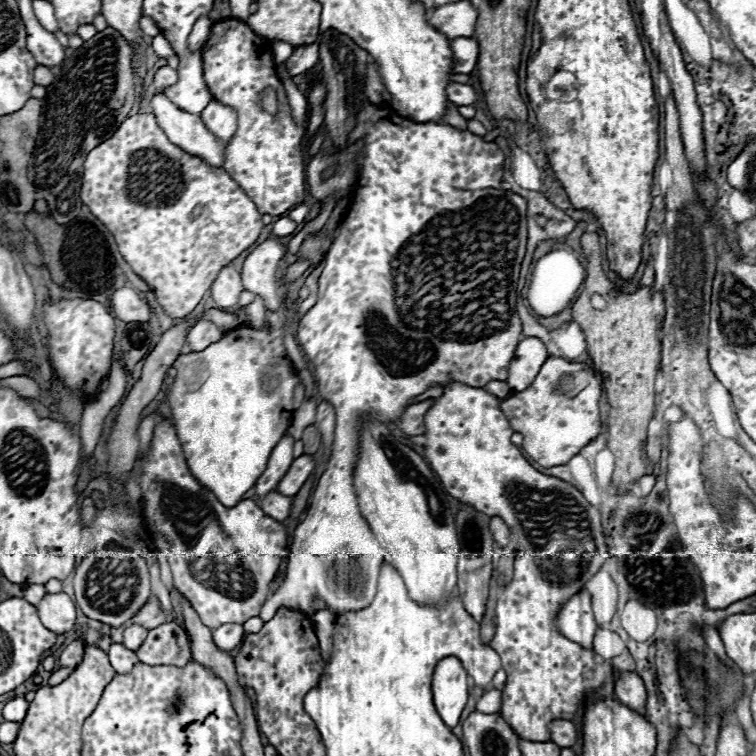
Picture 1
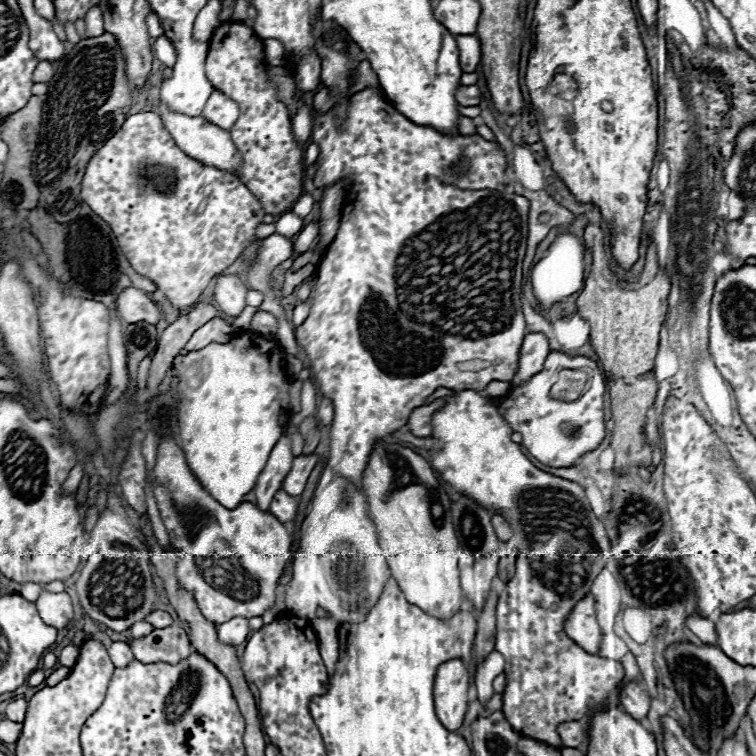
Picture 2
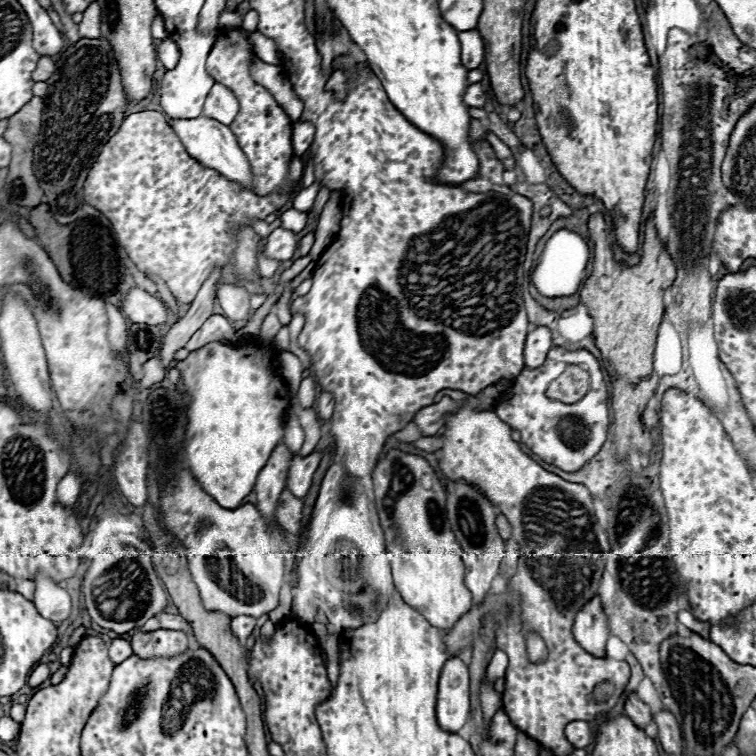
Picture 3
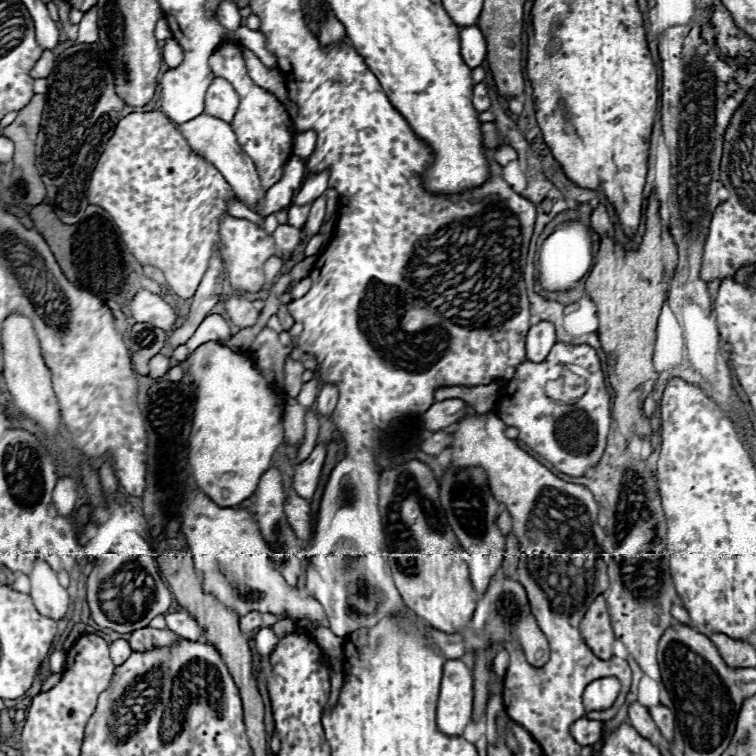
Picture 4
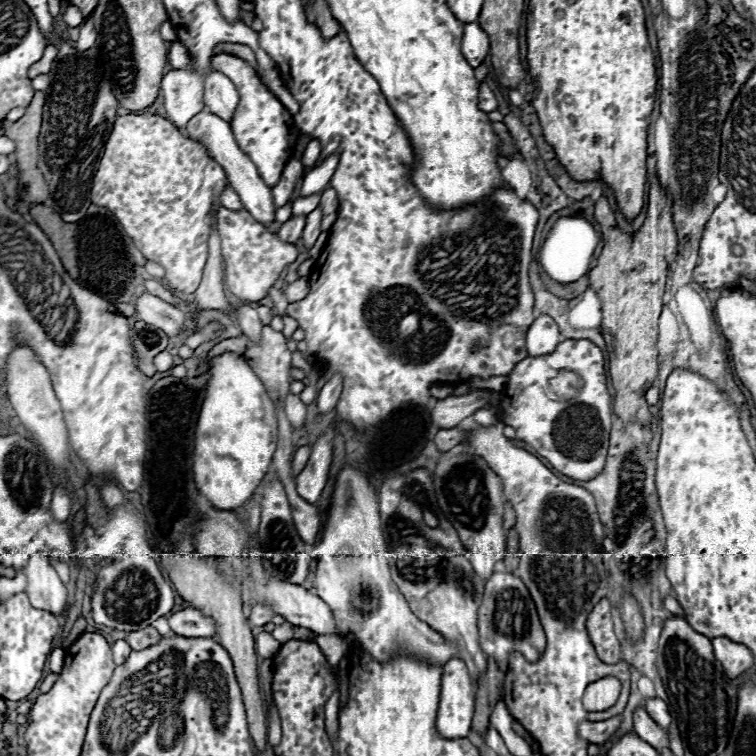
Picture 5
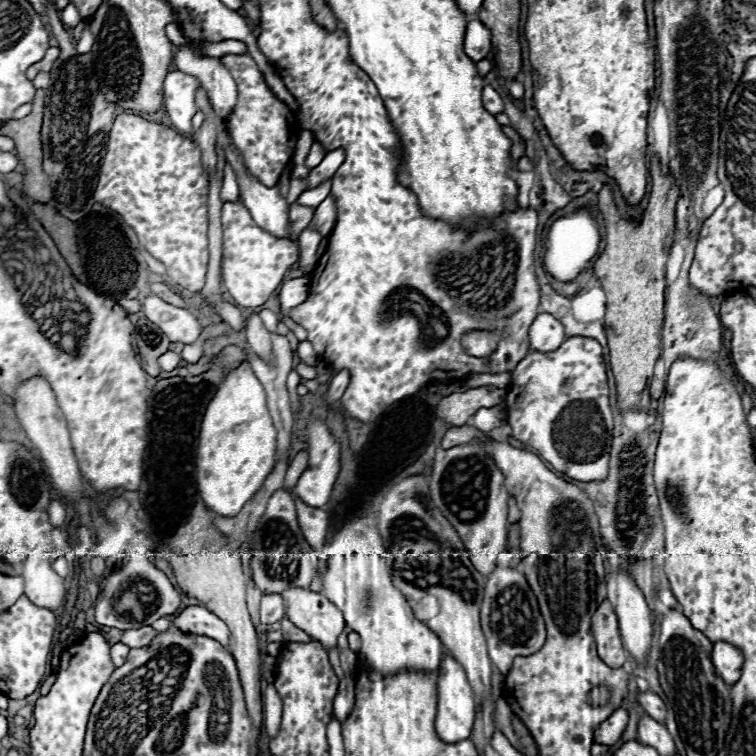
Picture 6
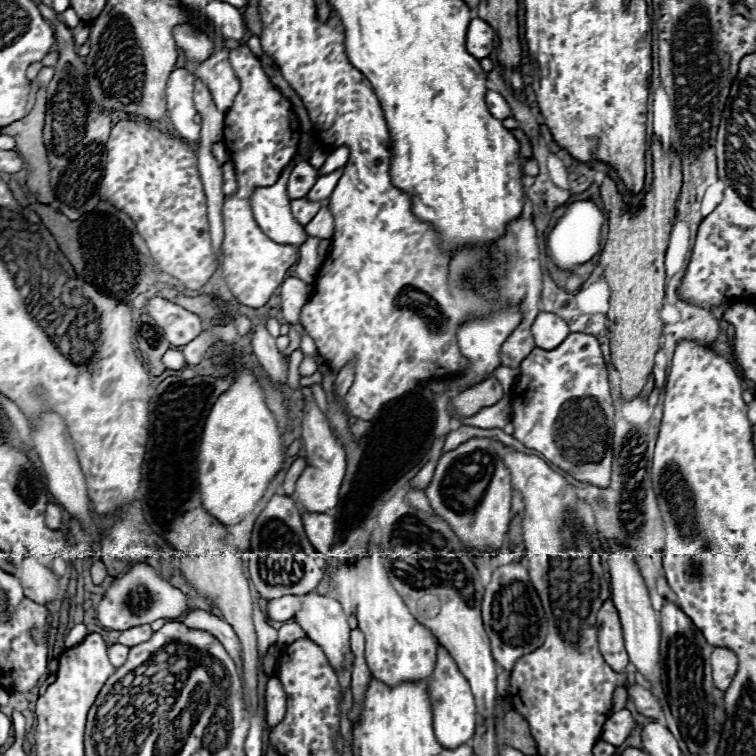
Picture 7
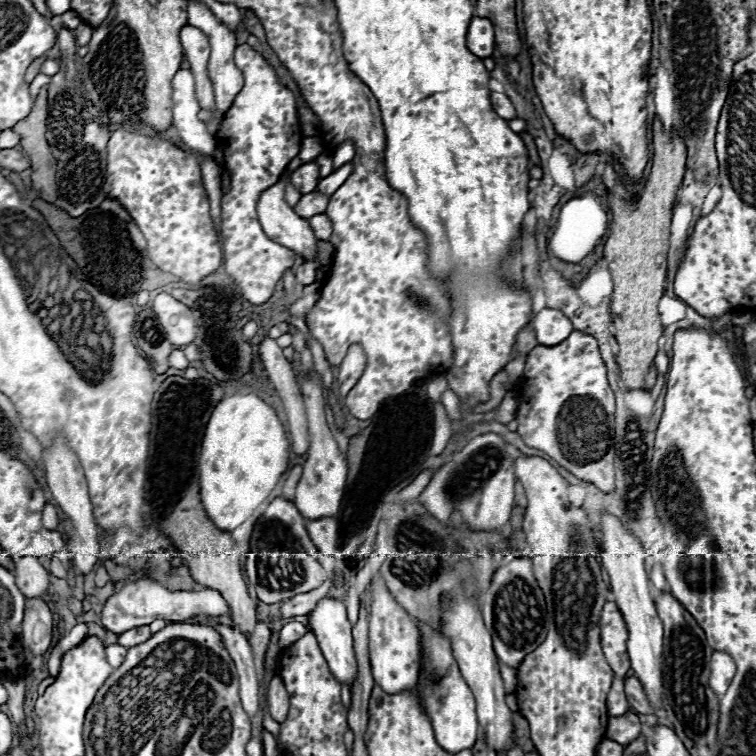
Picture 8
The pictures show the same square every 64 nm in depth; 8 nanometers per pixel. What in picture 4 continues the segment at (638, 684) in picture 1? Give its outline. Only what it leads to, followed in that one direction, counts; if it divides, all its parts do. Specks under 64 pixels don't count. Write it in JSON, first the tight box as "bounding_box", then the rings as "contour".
{"bounding_box":[628,702,656,738],"contour":[[[632,702],[628,706],[628,722],[644,736],[644,738],[650,738],[652,730],[656,728],[656,724],[652,722],[652,716],[648,714],[648,708],[638,704],[638,702]]]}

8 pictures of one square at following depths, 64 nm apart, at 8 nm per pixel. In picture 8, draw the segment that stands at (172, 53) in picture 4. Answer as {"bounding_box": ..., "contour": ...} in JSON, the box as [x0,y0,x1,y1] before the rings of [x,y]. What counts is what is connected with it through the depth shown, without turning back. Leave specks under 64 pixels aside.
{"bounding_box":[208,16,244,112],"contour":[[[214,16],[214,52],[208,60],[208,76],[216,94],[216,108],[226,112],[236,94],[242,90],[244,78],[240,70],[232,62],[232,54],[236,48],[236,36]]]}

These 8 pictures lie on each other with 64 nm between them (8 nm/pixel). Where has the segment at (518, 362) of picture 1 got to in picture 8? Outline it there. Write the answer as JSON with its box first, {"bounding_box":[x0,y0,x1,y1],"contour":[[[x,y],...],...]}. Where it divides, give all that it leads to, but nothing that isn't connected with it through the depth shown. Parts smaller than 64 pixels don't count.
{"bounding_box":[534,308,572,346],"contour":[[[544,308],[534,316],[534,332],[540,346],[556,346],[570,336],[572,322],[560,312],[552,308]]]}

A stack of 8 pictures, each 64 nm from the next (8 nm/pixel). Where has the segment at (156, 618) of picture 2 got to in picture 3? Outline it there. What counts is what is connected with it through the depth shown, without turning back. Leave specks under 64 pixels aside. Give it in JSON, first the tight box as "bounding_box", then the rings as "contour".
{"bounding_box":[156,612,192,636],"contour":[[[160,612],[160,614],[156,614],[156,618],[158,618],[158,622],[160,622],[160,628],[168,628],[168,630],[184,630],[188,636],[192,636],[192,628],[190,628],[190,624],[188,624],[182,616]]]}

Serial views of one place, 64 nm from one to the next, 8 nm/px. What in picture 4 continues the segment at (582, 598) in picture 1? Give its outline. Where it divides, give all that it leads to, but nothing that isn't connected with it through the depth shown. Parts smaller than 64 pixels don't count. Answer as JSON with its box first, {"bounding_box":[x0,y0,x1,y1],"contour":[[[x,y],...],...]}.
{"bounding_box":[580,596,614,660],"contour":[[[602,596],[596,598],[592,606],[588,606],[584,618],[580,620],[580,636],[600,660],[612,658],[614,632],[612,632],[608,610],[606,610],[606,600]]]}

